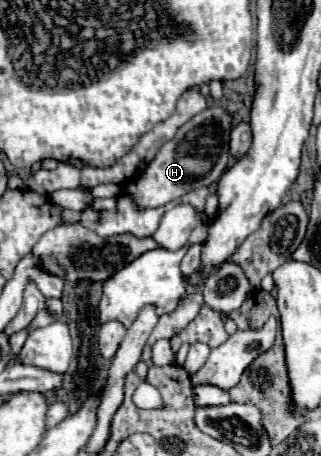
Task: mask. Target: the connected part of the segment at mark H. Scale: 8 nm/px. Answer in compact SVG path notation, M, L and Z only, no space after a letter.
M207 106L203 112L195 114L179 132L163 144L155 160L125 188L127 194L141 208L157 208L167 202L195 190L201 186L211 186L227 168L229 158L229 132L233 128L233 116L221 106Z

